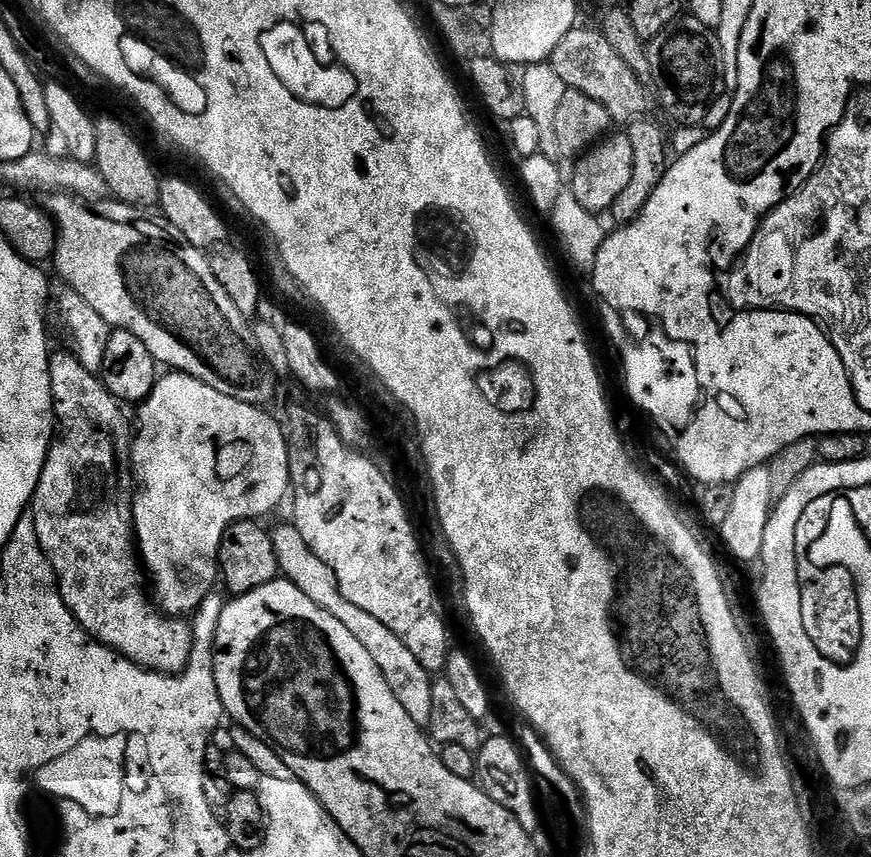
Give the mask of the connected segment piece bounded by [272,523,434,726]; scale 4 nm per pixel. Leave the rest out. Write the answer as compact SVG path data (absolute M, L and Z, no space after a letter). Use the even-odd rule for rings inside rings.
M291 523L282 525L278 530L275 529L272 532L272 541L283 579L298 586L298 590L302 590L302 594L306 594L306 598L310 598L314 606L322 606L326 614L334 614L334 618L338 618L338 622L342 622L342 626L346 626L346 630L350 630L350 634L354 634L354 638L358 638L358 642L366 646L370 658L374 658L374 666L382 670L382 678L386 678L386 686L394 690L394 698L402 702L406 714L410 714L410 718L414 718L416 724L427 726L430 722L430 714L434 710L433 673L424 669L422 662L414 658L406 642L402 642L402 638L398 638L398 634L390 630L390 626L382 626L378 618L370 618L366 610L358 610L354 602L346 602L346 598L342 598L342 590L338 590L338 582L330 566L326 566L326 562L322 562L322 558L310 550L306 538L302 538L300 531Z

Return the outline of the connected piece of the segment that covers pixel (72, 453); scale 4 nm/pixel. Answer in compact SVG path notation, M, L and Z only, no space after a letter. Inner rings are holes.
M53 351L48 357L57 425L52 449L48 452L42 478L30 505L30 514L38 530L38 542L46 554L49 569L56 577L64 605L92 639L119 652L139 668L179 674L188 665L192 653L194 628L187 619L161 612L147 595L144 597L140 593L140 583L145 583L146 573L132 527L134 481L130 475L130 432L128 436L125 409L121 401L110 394L103 379L86 370L75 351L67 351Z

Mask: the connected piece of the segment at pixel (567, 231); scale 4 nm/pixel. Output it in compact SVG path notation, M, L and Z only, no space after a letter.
M545 154L535 156L525 156L519 161L520 176L524 179L524 188L528 191L528 196L532 199L532 204L540 212L548 212L552 207L552 228L556 231L556 236L560 239L560 244L564 247L564 252L576 263L576 268L584 274L591 273L594 262L598 258L598 250L602 246L607 233L615 232L621 227L618 218L614 218L612 211L594 213L586 210L582 202L571 194L560 196L560 191L565 191L566 180L560 177L560 168Z

